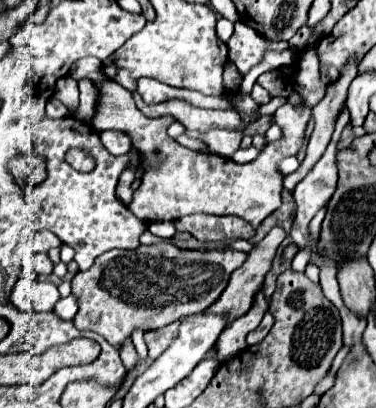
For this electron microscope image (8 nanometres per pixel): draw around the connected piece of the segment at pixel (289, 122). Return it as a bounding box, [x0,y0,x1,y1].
[88,35,326,227]

